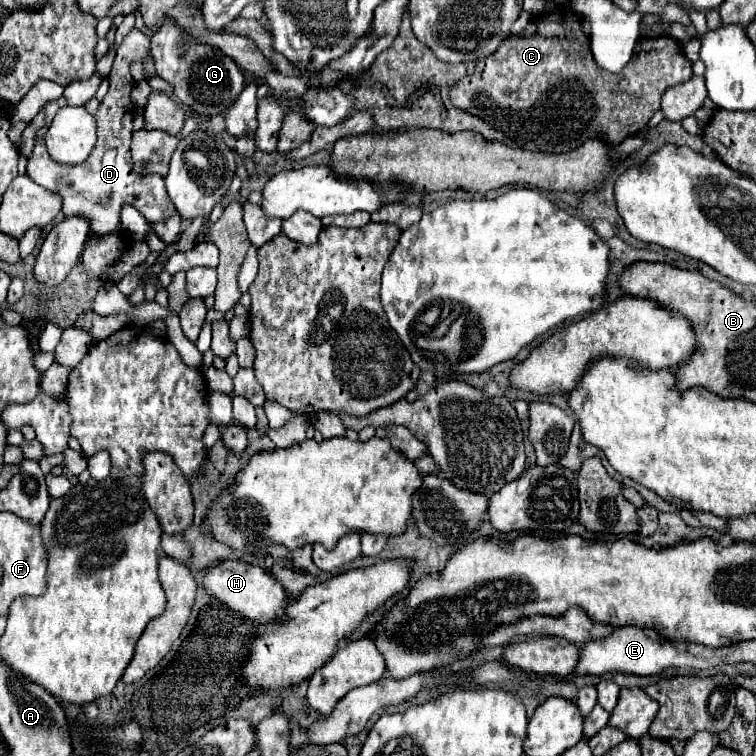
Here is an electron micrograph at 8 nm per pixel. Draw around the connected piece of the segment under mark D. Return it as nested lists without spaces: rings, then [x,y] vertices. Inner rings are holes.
[[[134,28],[124,38],[124,42],[120,44],[116,52],[116,60],[108,76],[110,90],[106,92],[98,112],[94,114],[98,124],[98,142],[86,162],[78,166],[56,164],[48,156],[42,140],[36,140],[34,152],[28,160],[28,176],[40,186],[48,190],[56,190],[64,198],[64,208],[62,208],[64,216],[82,216],[82,218],[88,216],[90,238],[98,238],[116,230],[116,226],[120,226],[120,206],[124,204],[134,206],[150,224],[176,214],[176,208],[172,206],[172,200],[166,192],[164,178],[156,174],[142,176],[142,174],[136,174],[132,168],[130,142],[132,142],[132,108],[134,106],[130,100],[130,92],[134,86],[134,80],[130,74],[130,64],[142,62],[144,56],[148,54],[150,54],[150,38],[144,32]]]

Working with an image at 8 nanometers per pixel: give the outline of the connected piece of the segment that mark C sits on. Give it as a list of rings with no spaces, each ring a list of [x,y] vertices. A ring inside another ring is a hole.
[[[556,10],[538,16],[538,20],[534,18],[530,22],[530,30],[522,36],[506,38],[496,54],[490,54],[476,64],[472,76],[450,86],[450,100],[452,106],[482,118],[492,128],[514,140],[520,148],[554,154],[574,150],[590,138],[618,146],[624,138],[634,136],[648,126],[648,120],[660,110],[660,96],[668,86],[682,84],[690,76],[692,64],[684,52],[680,52],[680,44],[674,38],[668,38],[668,46],[662,50],[640,52],[622,70],[622,74],[608,74],[606,70],[600,70],[592,58],[590,40],[582,32],[580,16],[570,10]]]

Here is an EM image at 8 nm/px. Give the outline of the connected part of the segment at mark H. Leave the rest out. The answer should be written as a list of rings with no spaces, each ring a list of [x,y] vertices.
[[[226,560],[210,568],[204,578],[204,588],[208,590],[208,594],[224,602],[228,608],[260,624],[266,624],[284,616],[284,610],[288,606],[288,592],[284,590],[284,586],[276,578],[272,578],[264,568],[242,560]]]

